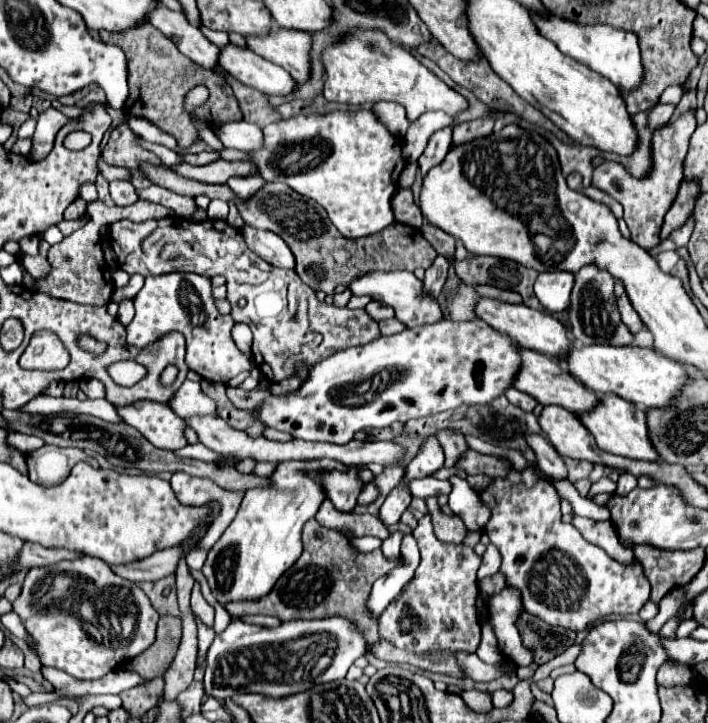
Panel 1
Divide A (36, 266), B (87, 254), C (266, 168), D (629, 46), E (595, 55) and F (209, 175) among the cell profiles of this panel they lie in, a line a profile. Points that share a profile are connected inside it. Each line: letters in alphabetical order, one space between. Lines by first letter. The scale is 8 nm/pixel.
A
B
C
D E
F

